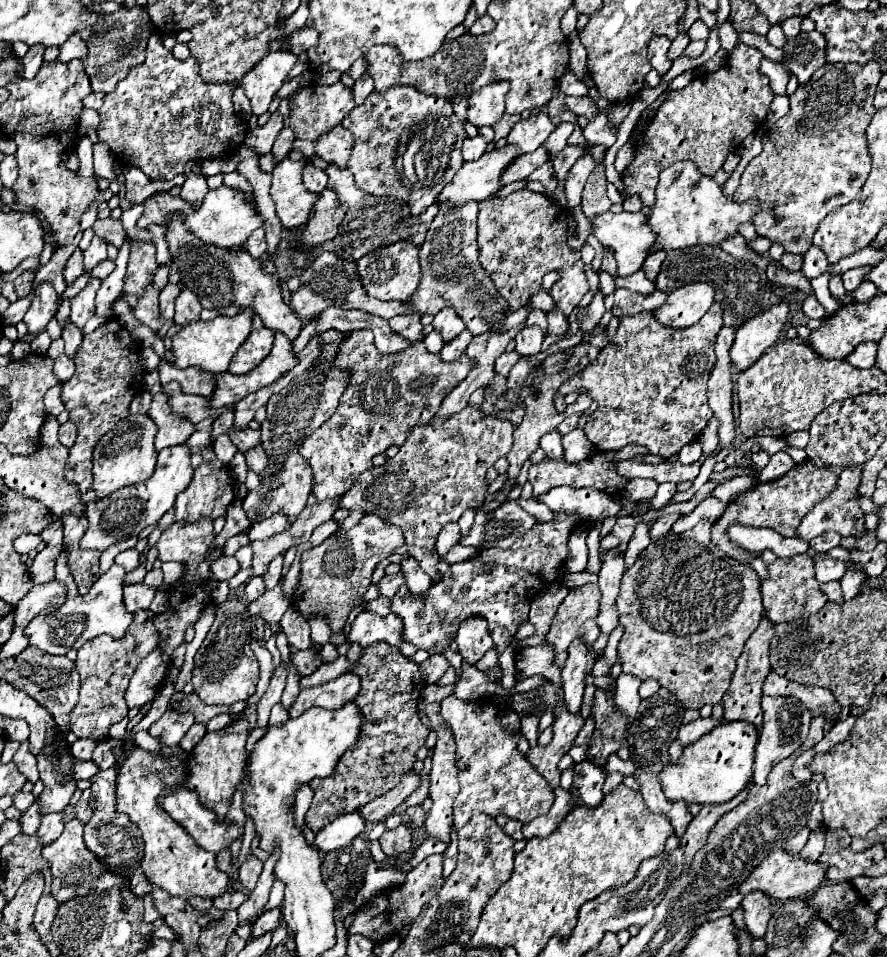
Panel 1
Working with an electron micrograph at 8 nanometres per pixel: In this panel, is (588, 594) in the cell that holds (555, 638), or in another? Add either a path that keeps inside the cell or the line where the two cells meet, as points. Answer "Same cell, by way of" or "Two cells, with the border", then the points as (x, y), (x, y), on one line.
Same cell, by way of (584, 614)

